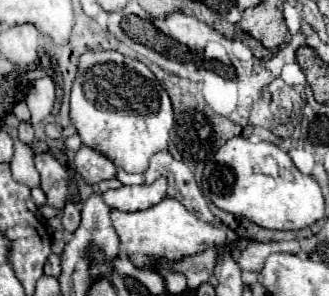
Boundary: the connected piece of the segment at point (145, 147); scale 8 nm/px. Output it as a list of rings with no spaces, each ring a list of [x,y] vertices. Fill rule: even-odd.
[[[118,51],[84,53],[80,57],[78,75],[70,95],[70,119],[84,145],[94,147],[94,151],[102,151],[102,155],[106,155],[118,169],[124,169],[128,173],[146,171],[150,157],[168,147],[170,129],[174,125],[170,97],[162,89],[160,81],[152,75],[152,71],[144,63],[140,63],[138,59],[124,57]]]

